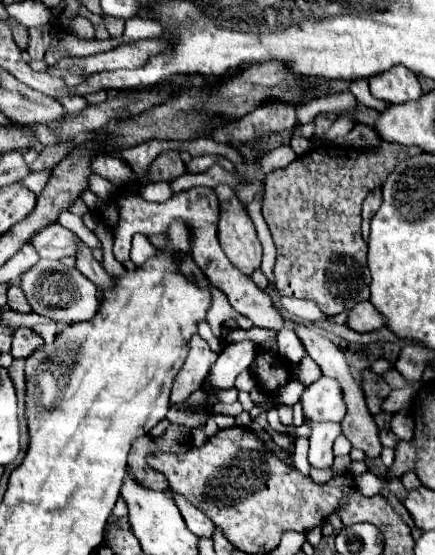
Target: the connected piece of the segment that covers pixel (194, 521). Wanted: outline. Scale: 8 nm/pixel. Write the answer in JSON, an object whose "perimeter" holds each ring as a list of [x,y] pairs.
{"perimeter":[[[172,495],[172,497],[174,497],[174,501],[176,501],[176,505],[178,505],[178,509],[180,509],[182,517],[184,517],[184,521],[186,521],[188,529],[190,529],[194,535],[198,535],[198,537],[208,537],[208,539],[212,539],[216,525],[214,525],[200,509],[196,509],[194,505],[188,505],[188,501],[186,501],[182,495],[178,495],[178,497]]]}

